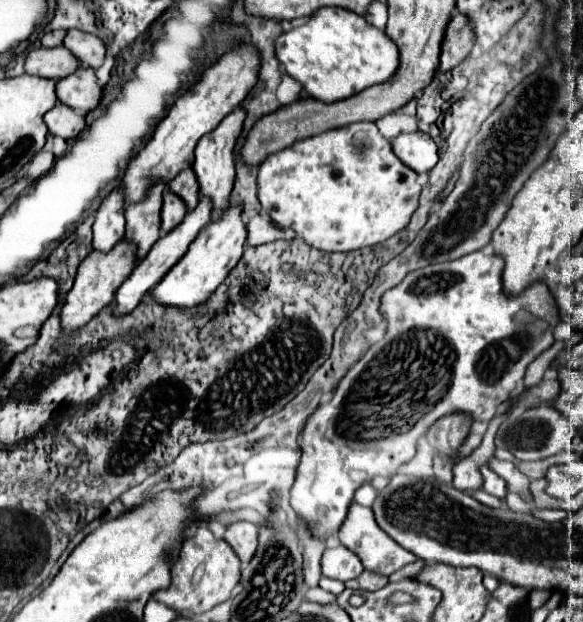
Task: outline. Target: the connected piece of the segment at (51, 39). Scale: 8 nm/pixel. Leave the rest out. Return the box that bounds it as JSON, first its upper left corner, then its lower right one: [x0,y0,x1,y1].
[40,30,66,48]

